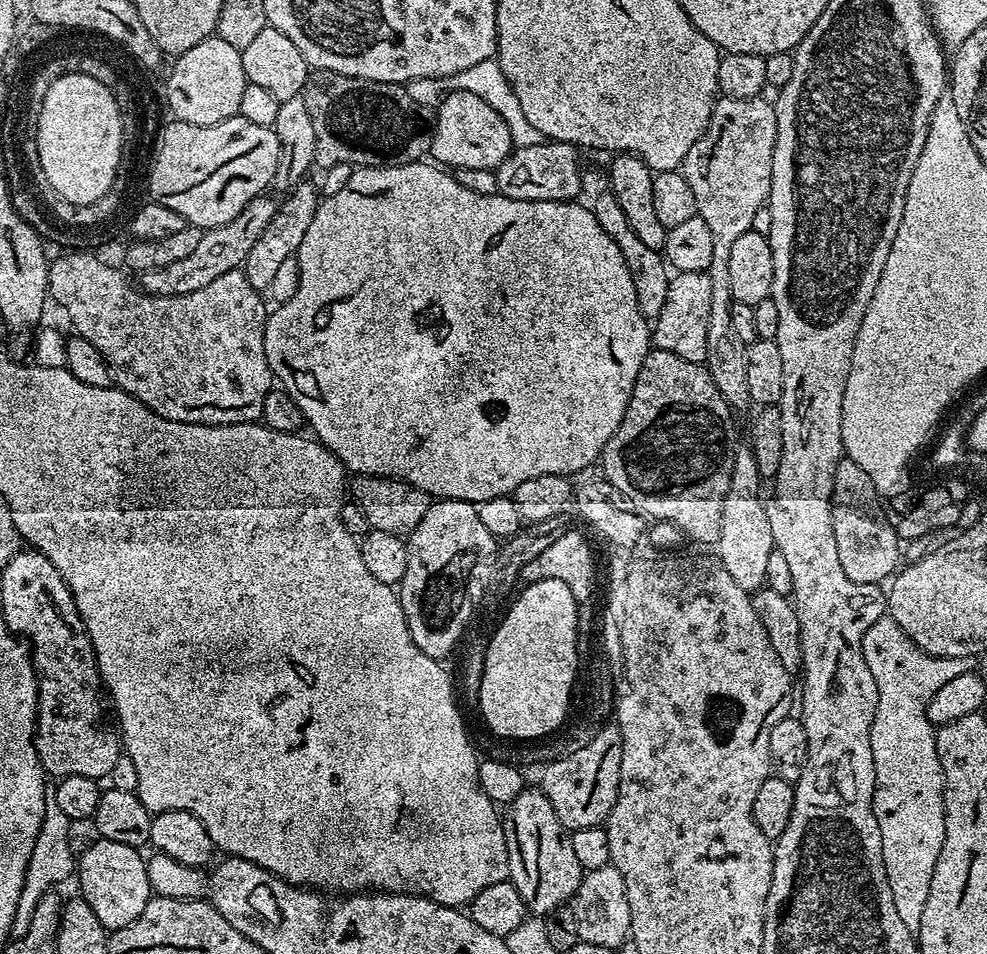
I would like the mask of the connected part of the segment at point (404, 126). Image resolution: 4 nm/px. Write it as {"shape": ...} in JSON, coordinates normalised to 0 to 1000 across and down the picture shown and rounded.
{"shape":[[[316,71],[306,97],[314,124],[318,124],[320,172],[340,176],[343,172],[357,172],[361,176],[394,176],[397,172],[420,172],[435,162],[438,139],[430,134],[427,114],[415,103],[412,91],[368,84],[362,80],[342,78],[338,73]]]}

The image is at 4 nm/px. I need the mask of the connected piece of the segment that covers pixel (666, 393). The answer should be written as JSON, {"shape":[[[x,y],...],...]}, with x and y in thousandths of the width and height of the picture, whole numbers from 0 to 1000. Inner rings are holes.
{"shape":[[[662,364],[650,379],[650,388],[646,388],[634,434],[612,469],[611,502],[617,503],[633,525],[653,542],[674,545],[687,551],[694,563],[697,561],[709,570],[724,571],[732,560],[732,526],[736,526],[736,514],[740,514],[748,464],[742,439],[742,429],[732,417],[727,405],[723,405],[723,396],[719,396],[713,382],[695,379],[695,375],[679,371],[679,367]]]}

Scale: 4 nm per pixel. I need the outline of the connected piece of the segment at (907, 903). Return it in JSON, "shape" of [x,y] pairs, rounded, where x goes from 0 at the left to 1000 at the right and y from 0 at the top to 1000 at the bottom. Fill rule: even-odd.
{"shape":[[[897,644],[894,648],[890,648],[890,652],[886,652],[886,656],[881,656],[881,660],[877,660],[877,665],[873,669],[873,686],[877,690],[877,698],[881,698],[881,706],[886,706],[886,715],[890,719],[890,744],[886,748],[886,757],[881,761],[881,786],[886,790],[886,811],[888,812],[888,827],[883,833],[883,848],[890,857],[890,870],[894,870],[894,904],[898,908],[898,920],[902,925],[902,937],[906,937],[906,950],[910,953],[910,962],[914,962],[914,966],[918,970],[918,975],[922,975],[925,979],[931,978],[934,971],[934,954],[938,954],[938,940],[942,937],[942,920],[946,920],[946,908],[950,908],[950,895],[954,895],[954,883],[958,878],[958,857],[956,856],[956,812],[954,811],[954,803],[950,795],[950,786],[948,785],[948,768],[946,761],[940,755],[940,738],[946,732],[946,727],[950,723],[954,723],[954,719],[958,719],[958,715],[963,715],[963,711],[971,711],[971,706],[979,706],[983,703],[983,692],[980,688],[943,688],[940,683],[935,683],[929,675],[922,670],[914,660],[914,656],[910,656],[910,652],[906,652],[906,648]]]}

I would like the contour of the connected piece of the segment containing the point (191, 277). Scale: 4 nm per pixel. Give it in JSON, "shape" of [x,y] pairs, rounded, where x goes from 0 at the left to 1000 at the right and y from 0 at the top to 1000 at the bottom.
{"shape":[[[272,203],[257,206],[244,220],[241,229],[220,239],[205,242],[205,254],[201,254],[201,259],[190,269],[180,270],[180,275],[172,275],[168,279],[160,279],[141,286],[141,301],[152,310],[197,308],[197,304],[205,304],[205,300],[217,296],[217,291],[225,291],[225,287],[243,281],[247,271],[253,266],[253,258],[257,258],[265,241],[274,237],[274,229],[278,229],[281,217],[281,211],[276,211]]]}

